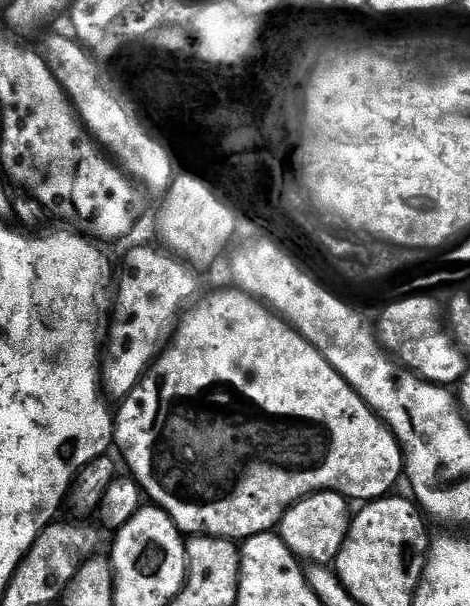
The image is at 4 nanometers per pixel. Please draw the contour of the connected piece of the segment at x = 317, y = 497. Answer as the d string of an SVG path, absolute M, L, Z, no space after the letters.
M314 492L287 509L277 525L278 535L282 536L285 546L300 561L311 566L330 565L338 558L347 532L351 529L353 512L347 507L347 497L339 492Z

